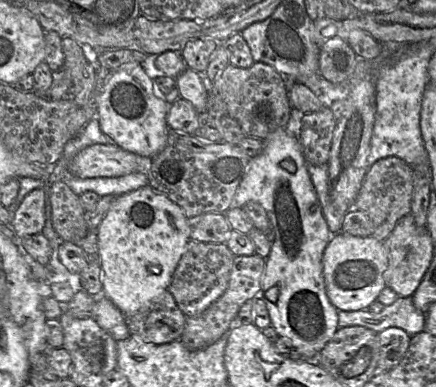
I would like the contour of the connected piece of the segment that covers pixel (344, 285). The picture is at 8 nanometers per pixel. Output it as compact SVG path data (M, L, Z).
M333 234L322 258L322 271L329 301L338 311L367 309L386 287L384 273L387 267L388 259L383 241L379 241L373 236Z

